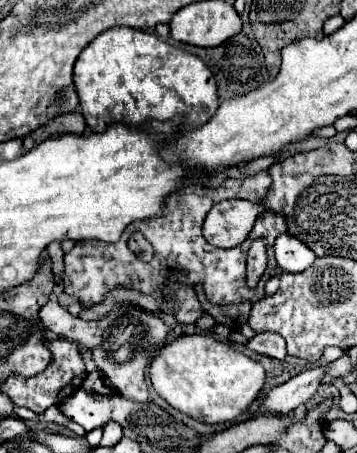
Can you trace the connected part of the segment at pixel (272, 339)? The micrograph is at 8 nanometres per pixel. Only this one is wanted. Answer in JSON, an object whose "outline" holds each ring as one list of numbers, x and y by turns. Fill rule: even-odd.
{"outline":[[274,331,256,333,252,339,248,339,246,347,250,351,262,353,262,355,268,355,268,357,274,357,274,359,284,359,286,357,286,341,284,341,284,337,280,337]]}

